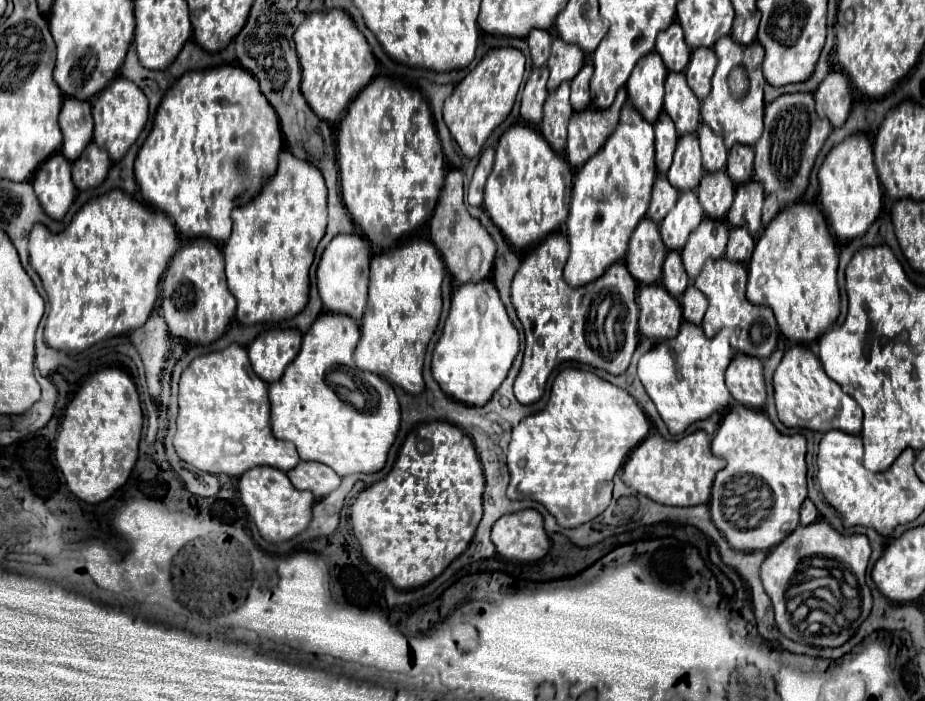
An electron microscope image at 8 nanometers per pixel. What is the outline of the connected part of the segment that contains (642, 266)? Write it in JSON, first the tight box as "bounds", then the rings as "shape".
{"bounds":[624,217,668,283],"shape":[[[644,217],[632,233],[624,261],[638,283],[658,283],[662,277],[662,263],[666,253],[668,251],[660,239],[658,225],[650,217]]]}

